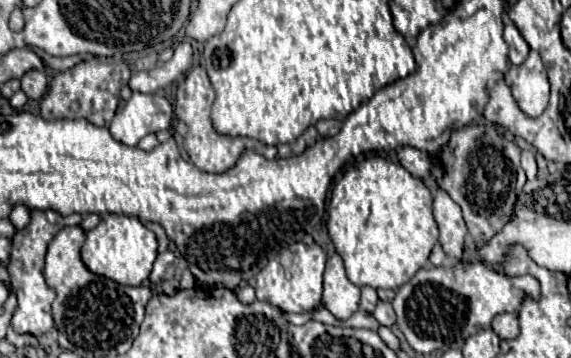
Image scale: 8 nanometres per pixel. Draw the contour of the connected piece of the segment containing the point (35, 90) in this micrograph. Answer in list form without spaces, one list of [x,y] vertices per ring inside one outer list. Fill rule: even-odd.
[[[36,69],[24,73],[24,77],[22,77],[20,81],[22,81],[22,91],[24,91],[30,99],[36,99],[36,101],[44,95],[46,85],[48,85],[46,75],[44,75],[42,71],[36,71]]]

